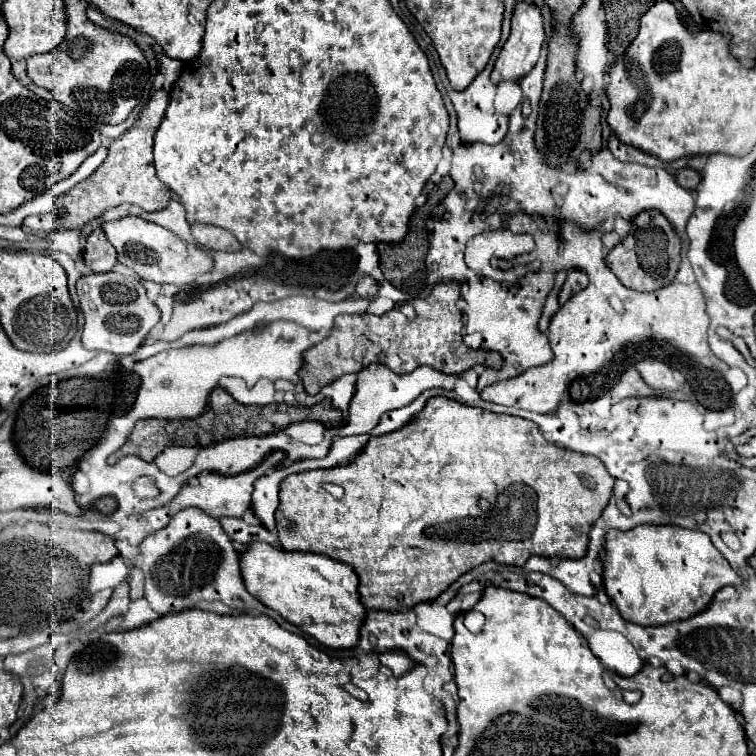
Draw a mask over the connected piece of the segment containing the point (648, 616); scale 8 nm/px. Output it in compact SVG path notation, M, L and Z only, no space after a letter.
M639 525L631 531L609 531L605 537L603 587L631 623L665 625L689 619L711 603L717 589L739 583L741 577L705 533L675 525Z

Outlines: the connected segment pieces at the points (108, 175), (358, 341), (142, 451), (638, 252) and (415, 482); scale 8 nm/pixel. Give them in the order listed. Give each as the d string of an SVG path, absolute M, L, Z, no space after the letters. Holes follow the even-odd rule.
M165 89L155 91L155 95L147 103L147 107L141 111L139 121L129 131L125 131L117 141L113 141L109 145L109 153L107 153L107 159L103 161L103 165L91 177L87 177L85 181L81 181L79 185L69 189L69 193L63 193L61 197L57 197L57 205L51 213L27 217L23 221L23 225L37 233L51 233L57 229L79 229L85 223L89 223L91 219L99 217L103 211L117 207L121 203L135 203L135 205L143 207L145 211L165 209L169 205L171 191L155 175L153 135L163 121L167 105L169 105L169 93Z
M439 283L425 299L413 299L389 313L377 315L339 315L327 339L303 353L299 377L309 395L319 393L327 383L345 373L359 373L369 363L383 363L393 373L411 373L419 365L429 365L449 375L463 375L467 369L483 363L483 351L469 349L461 335L461 311L457 309L459 283Z
M215 387L215 391L211 393L211 405L209 411L205 411L203 415L195 417L195 419L183 419L183 421L163 421L163 419L141 419L135 423L133 433L129 435L127 443L121 447L121 455L137 455L143 461L153 461L163 449L167 449L169 445L213 445L221 439L227 437L243 437L243 435L267 435L271 431L279 431L285 429L289 423L295 421L303 421L309 417L309 409L307 407L293 407L293 405L285 405L285 403L273 403L267 407L255 407L255 405L241 405L235 399L231 399L231 395L221 389Z
M647 209L633 219L633 231L605 255L605 263L625 287L633 287L635 291L659 291L675 279L679 251L681 241L675 235L673 225L659 211Z
M431 397L423 411L407 423L407 427L401 427L395 433L387 433L383 437L371 437L365 449L347 465L331 467L331 469L315 469L315 471L303 471L293 473L287 477L287 481L281 483L279 491L279 507L275 513L277 531L279 531L279 543L287 551L309 551L309 553L323 553L331 559L337 559L341 563L347 563L355 569L359 577L359 595L365 609L379 609L379 611L397 611L397 609L411 609L421 601L433 601L439 597L455 579L459 579L469 569L485 563L495 561L501 565L519 565L523 567L525 561L531 555L541 557L571 557L579 559L587 553L589 543L589 529L599 519L603 509L607 507L607 501L611 497L613 481L609 471L603 467L603 463L597 457L581 455L569 449L561 449L557 445L551 445L543 439L541 431L533 421L511 417L511 415L497 415L489 413L477 407L469 407L457 401L451 401L447 397ZM479 499L489 503L489 511L483 511L479 505ZM573 525L581 525L581 535L575 535L571 531Z

